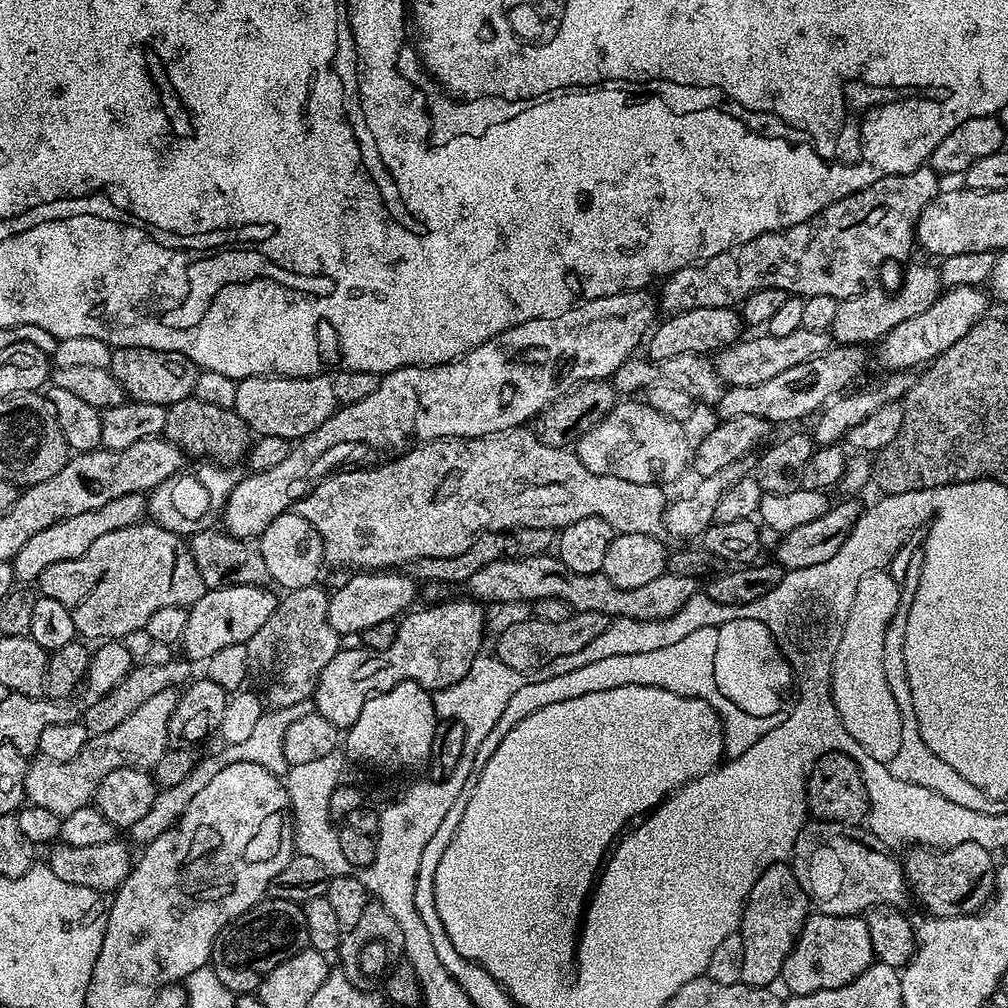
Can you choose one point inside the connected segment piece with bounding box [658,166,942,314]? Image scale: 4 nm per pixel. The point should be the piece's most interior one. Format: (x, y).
(838, 252)

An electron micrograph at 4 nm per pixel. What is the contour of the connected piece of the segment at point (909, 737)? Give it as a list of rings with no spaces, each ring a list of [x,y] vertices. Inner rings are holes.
[[[914,550],[906,564],[906,570],[900,577],[900,590],[896,596],[896,613],[890,618],[890,626],[886,626],[886,642],[882,646],[882,671],[886,673],[886,683],[894,694],[898,706],[904,711],[901,714],[902,743],[899,744],[898,754],[887,762],[890,774],[898,778],[905,786],[915,786],[946,798],[950,802],[958,802],[958,806],[966,806],[966,810],[982,810],[982,814],[994,814],[1002,802],[998,798],[986,798],[974,782],[966,782],[963,771],[948,765],[938,758],[922,740],[922,734],[916,728],[916,720],[912,715],[913,699],[910,696],[910,684],[906,681],[906,622],[910,614],[910,606],[918,593],[918,582],[921,580],[921,570],[924,565],[923,551]]]

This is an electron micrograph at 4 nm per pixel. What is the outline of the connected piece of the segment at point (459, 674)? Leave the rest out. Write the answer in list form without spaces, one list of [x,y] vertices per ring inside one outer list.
[[[471,598],[463,599],[445,599],[428,606],[432,608],[417,607],[409,611],[398,623],[398,634],[390,650],[370,652],[357,646],[337,652],[316,683],[316,711],[336,729],[346,730],[356,721],[358,714],[362,714],[362,706],[366,706],[371,696],[398,686],[398,682],[413,680],[423,688],[437,690],[454,686],[465,678],[471,664],[482,652],[486,608]]]

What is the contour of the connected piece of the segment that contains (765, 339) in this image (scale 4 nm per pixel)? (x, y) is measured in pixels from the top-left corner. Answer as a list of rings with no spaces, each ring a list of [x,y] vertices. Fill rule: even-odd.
[[[799,328],[794,334],[786,334],[782,338],[767,334],[756,334],[753,340],[741,338],[735,344],[721,348],[715,353],[716,373],[721,381],[730,386],[754,386],[766,382],[766,378],[774,378],[774,374],[782,374],[782,370],[790,370],[790,366],[802,366],[802,362],[810,362],[833,347],[834,341],[828,332]]]

